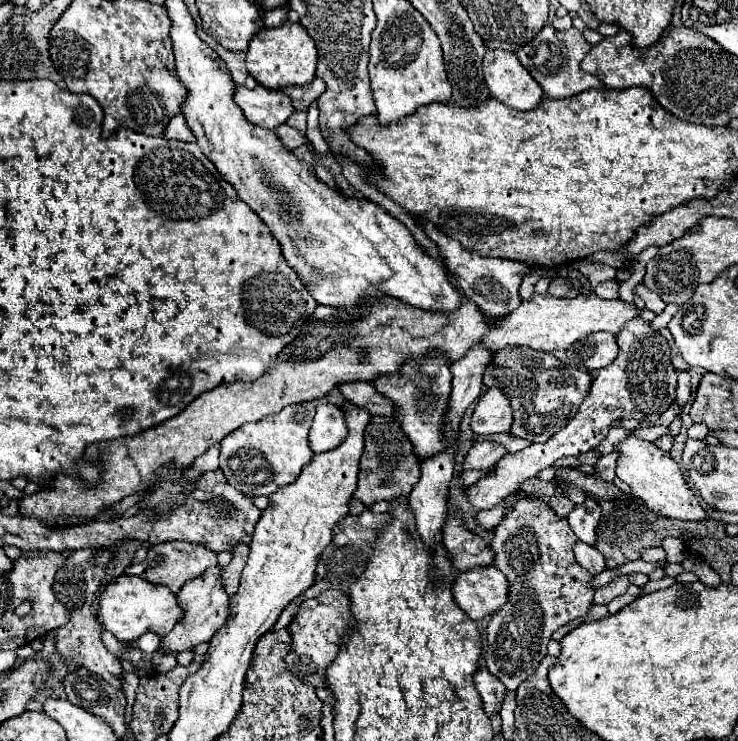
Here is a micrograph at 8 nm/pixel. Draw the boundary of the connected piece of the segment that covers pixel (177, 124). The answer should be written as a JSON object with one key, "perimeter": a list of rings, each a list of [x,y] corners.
{"perimeter":[[[177,115],[175,119],[171,119],[171,123],[167,125],[167,131],[165,131],[165,137],[167,139],[179,139],[179,141],[195,141],[195,135],[187,127],[183,115]]]}

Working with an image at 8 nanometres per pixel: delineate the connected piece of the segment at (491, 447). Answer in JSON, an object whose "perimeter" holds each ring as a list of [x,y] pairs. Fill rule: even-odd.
{"perimeter":[[[477,441],[469,455],[465,457],[465,469],[491,469],[495,463],[507,455],[507,449],[497,441]]]}

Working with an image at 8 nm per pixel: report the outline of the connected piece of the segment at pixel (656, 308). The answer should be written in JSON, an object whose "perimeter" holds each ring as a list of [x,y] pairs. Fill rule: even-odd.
{"perimeter":[[[637,285],[635,287],[635,293],[639,293],[643,299],[645,299],[645,303],[647,303],[647,307],[649,307],[649,311],[653,311],[655,315],[659,315],[659,313],[663,313],[663,309],[665,309],[665,303],[659,299],[659,295],[657,293],[651,293],[645,285]]]}

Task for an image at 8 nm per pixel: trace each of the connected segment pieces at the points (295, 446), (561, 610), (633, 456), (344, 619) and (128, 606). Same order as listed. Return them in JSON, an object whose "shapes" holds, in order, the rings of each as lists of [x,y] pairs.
{"shapes":[[[[315,401],[287,405],[275,415],[261,419],[259,423],[249,423],[233,431],[221,441],[221,471],[229,485],[233,485],[243,495],[269,497],[283,485],[293,483],[301,469],[311,461],[313,451],[309,451],[309,427],[315,415]]],[[[533,497],[517,501],[513,511],[495,527],[495,537],[491,541],[491,549],[495,551],[493,565],[507,575],[511,599],[489,621],[485,665],[509,691],[515,691],[535,673],[537,665],[547,655],[547,643],[553,631],[587,615],[593,603],[593,575],[587,573],[573,555],[573,545],[577,541],[567,519]]],[[[629,435],[621,443],[617,443],[615,451],[619,455],[617,469],[615,469],[617,477],[625,481],[633,489],[633,495],[643,499],[651,509],[671,519],[697,519],[697,521],[707,519],[707,511],[699,505],[697,497],[685,483],[681,469],[673,461],[671,453],[657,449],[655,443],[639,439],[635,435]]],[[[325,591],[315,599],[307,599],[299,605],[297,615],[289,623],[289,633],[291,633],[291,651],[285,657],[287,669],[291,675],[311,683],[313,687],[325,687],[323,683],[323,671],[331,659],[335,659],[339,641],[343,641],[343,635],[347,627],[351,625],[351,615],[349,615],[349,599],[341,591]]],[[[129,575],[117,577],[113,583],[109,583],[101,593],[99,603],[99,621],[101,625],[111,631],[117,639],[133,643],[143,633],[157,633],[159,637],[167,635],[175,623],[183,619],[183,607],[177,601],[177,595],[169,591],[165,585],[153,585],[143,579],[131,579]]]]}

